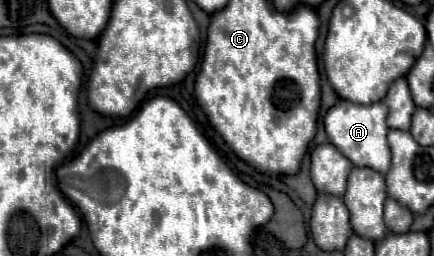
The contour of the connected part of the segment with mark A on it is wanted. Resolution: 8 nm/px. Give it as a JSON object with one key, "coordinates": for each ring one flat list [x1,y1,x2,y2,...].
{"coordinates":[[339,100,325,116,325,132,329,140,353,162,353,166,367,166,381,174,387,174,391,168,391,150,387,144,387,108,383,102,369,106,353,104,349,100]]}

